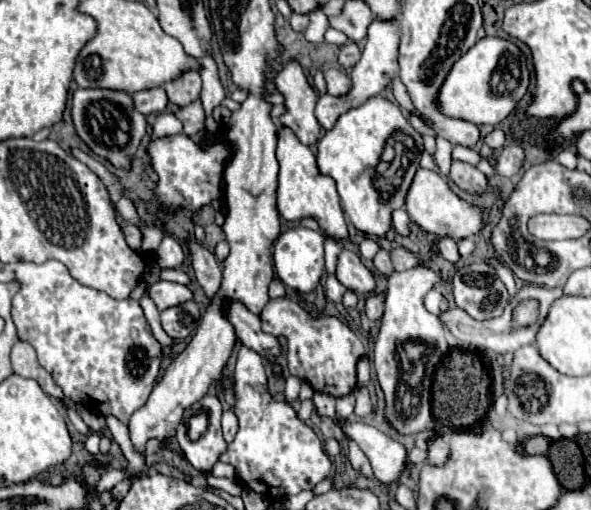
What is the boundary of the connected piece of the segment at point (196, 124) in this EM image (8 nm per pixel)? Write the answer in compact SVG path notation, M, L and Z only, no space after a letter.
M200 99L190 103L190 105L186 105L186 107L178 107L174 111L174 115L182 121L186 135L194 135L194 133L204 129L204 109L202 109Z

